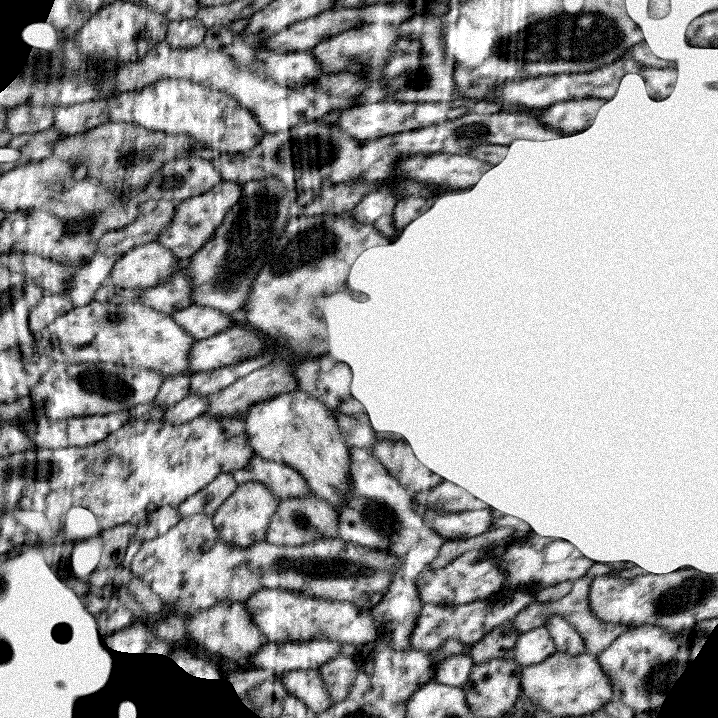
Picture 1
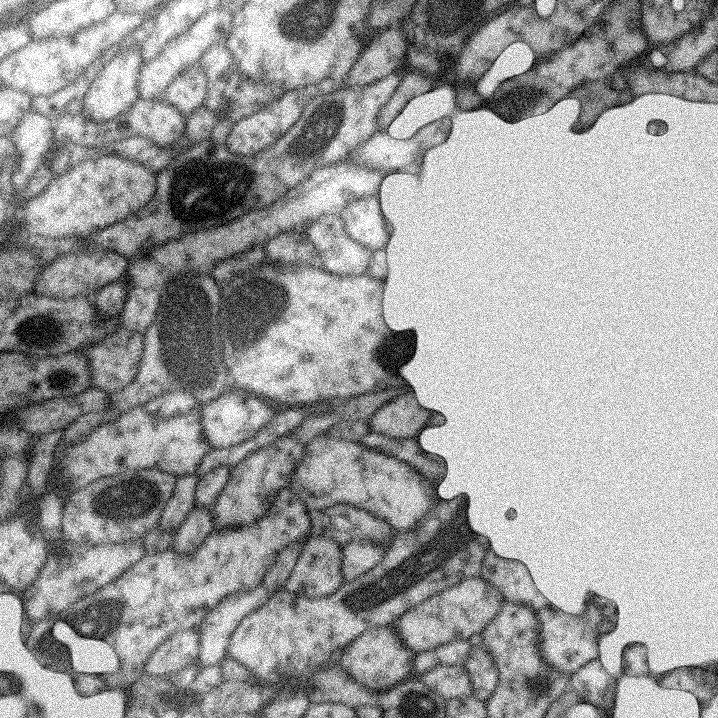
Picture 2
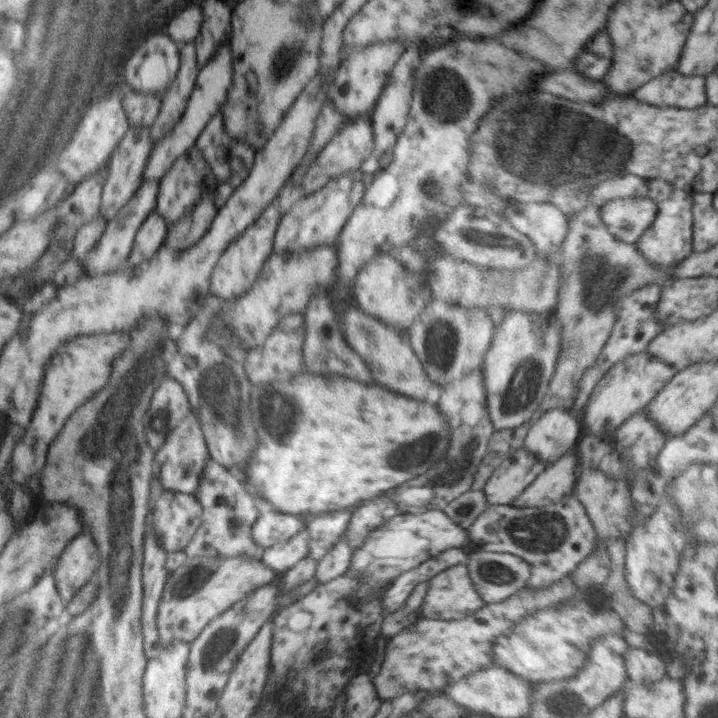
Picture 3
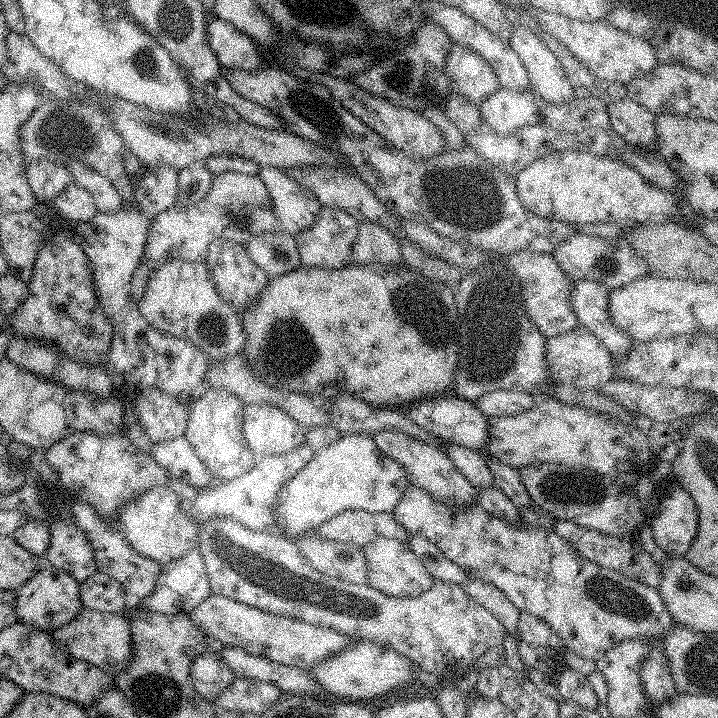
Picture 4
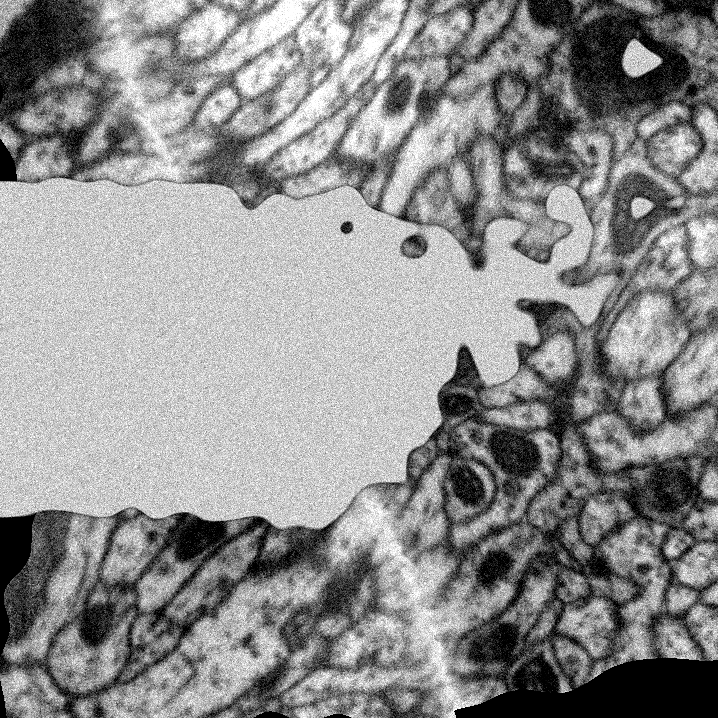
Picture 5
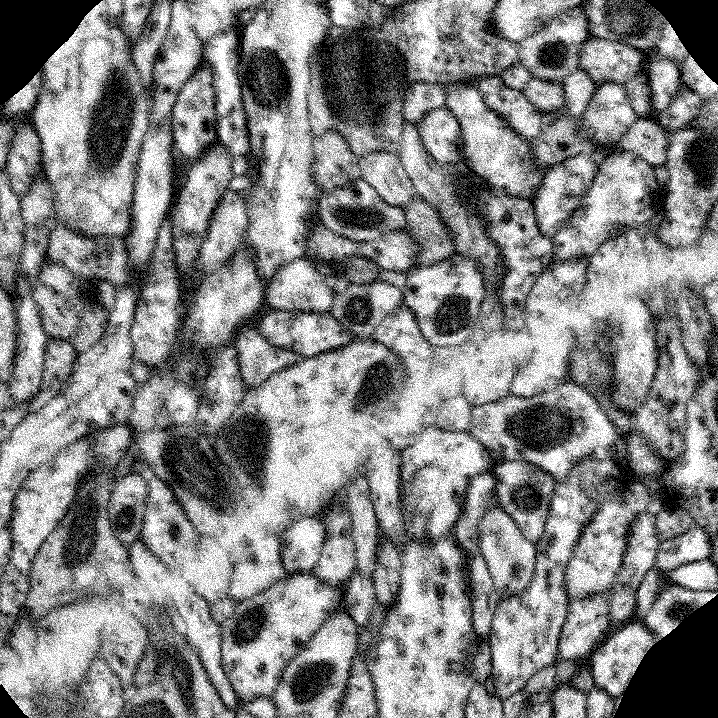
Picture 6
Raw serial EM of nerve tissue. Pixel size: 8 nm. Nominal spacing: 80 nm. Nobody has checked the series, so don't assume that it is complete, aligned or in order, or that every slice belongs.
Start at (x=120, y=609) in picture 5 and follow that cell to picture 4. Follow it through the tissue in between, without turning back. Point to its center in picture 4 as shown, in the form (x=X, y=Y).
(x=697, y=603)

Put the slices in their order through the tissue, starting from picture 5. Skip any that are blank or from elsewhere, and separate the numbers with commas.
5, 3, 6, 1, 4, 2

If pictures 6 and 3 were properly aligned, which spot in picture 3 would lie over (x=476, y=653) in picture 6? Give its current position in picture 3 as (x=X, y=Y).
(x=372, y=648)

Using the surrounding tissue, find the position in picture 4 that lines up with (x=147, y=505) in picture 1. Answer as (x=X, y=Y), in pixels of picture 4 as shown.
(x=506, y=586)

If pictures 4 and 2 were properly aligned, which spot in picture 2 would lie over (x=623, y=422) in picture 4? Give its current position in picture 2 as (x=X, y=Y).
(x=72, y=429)

